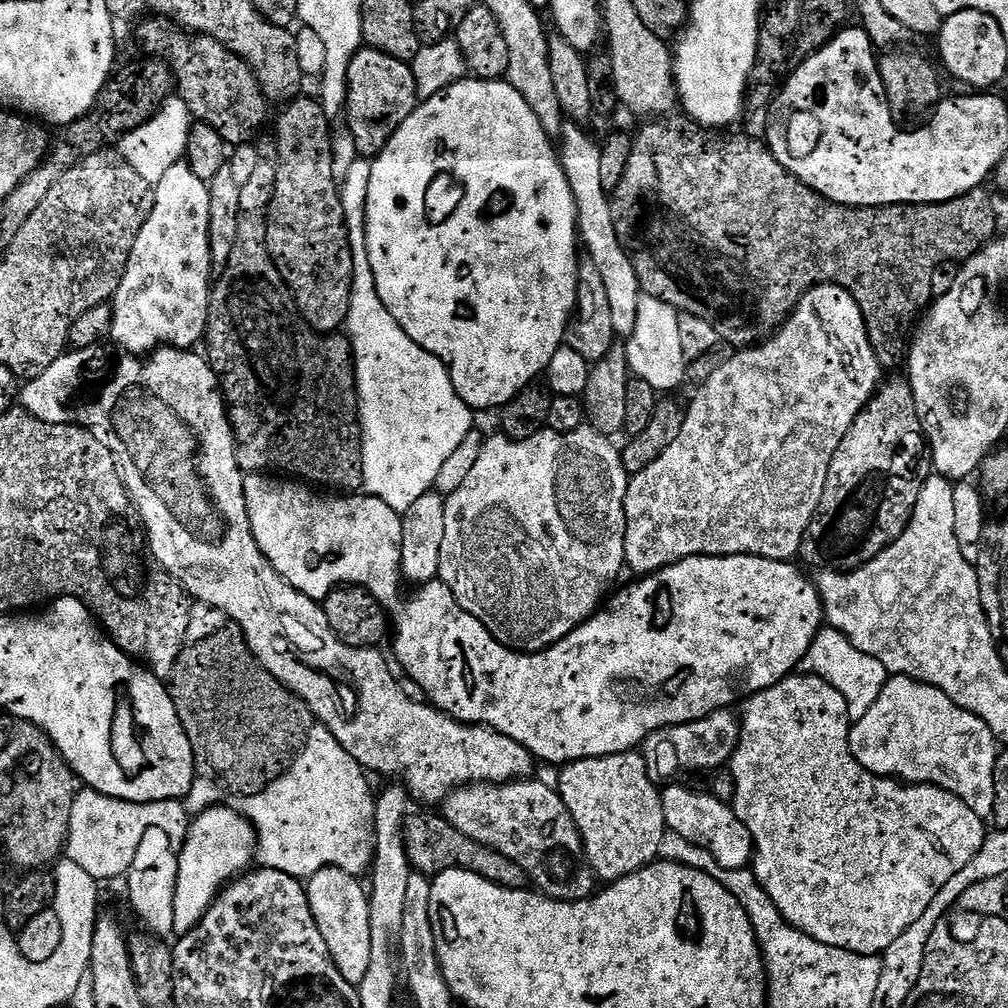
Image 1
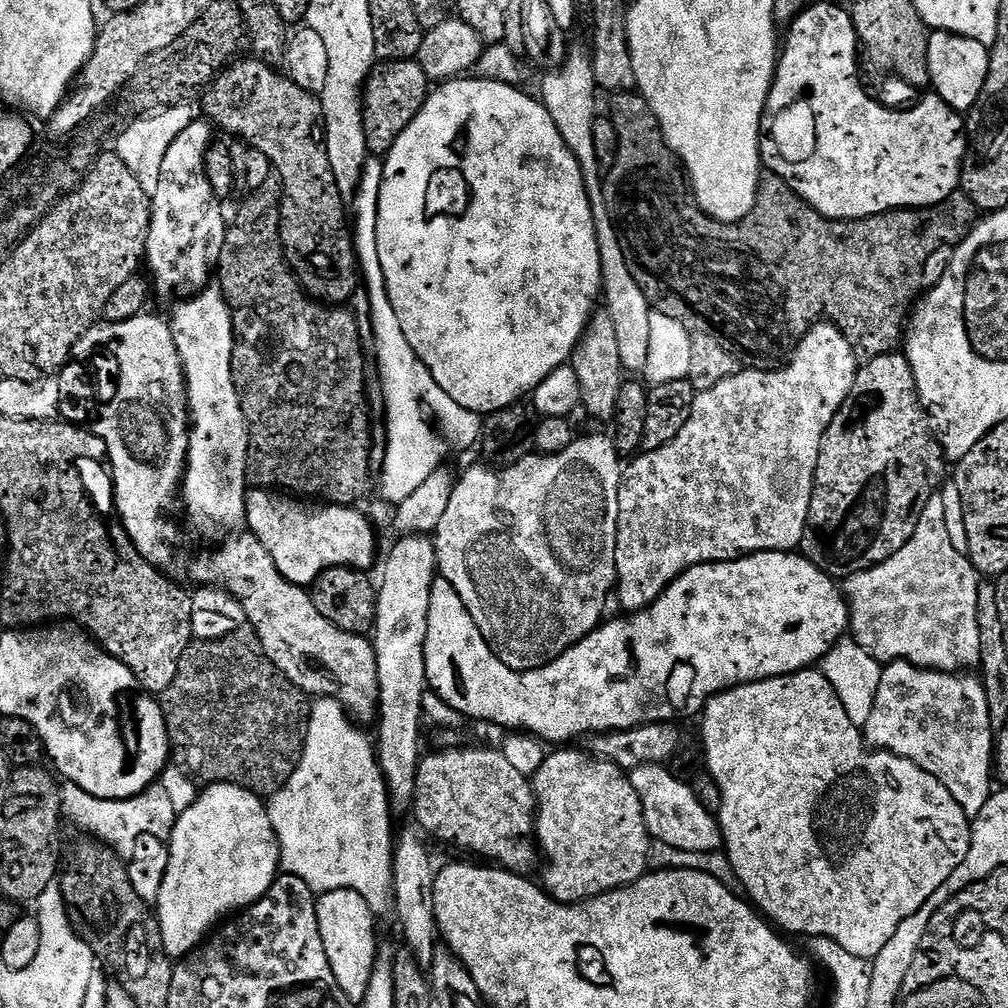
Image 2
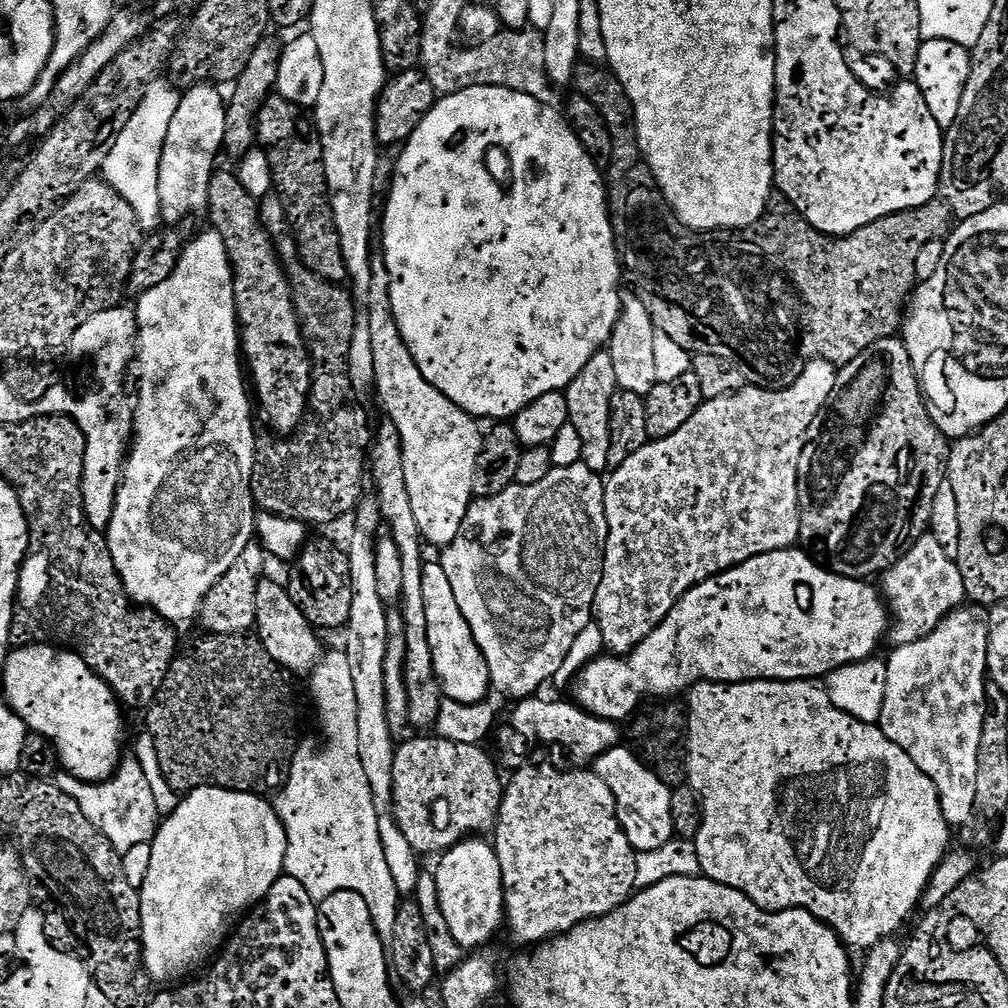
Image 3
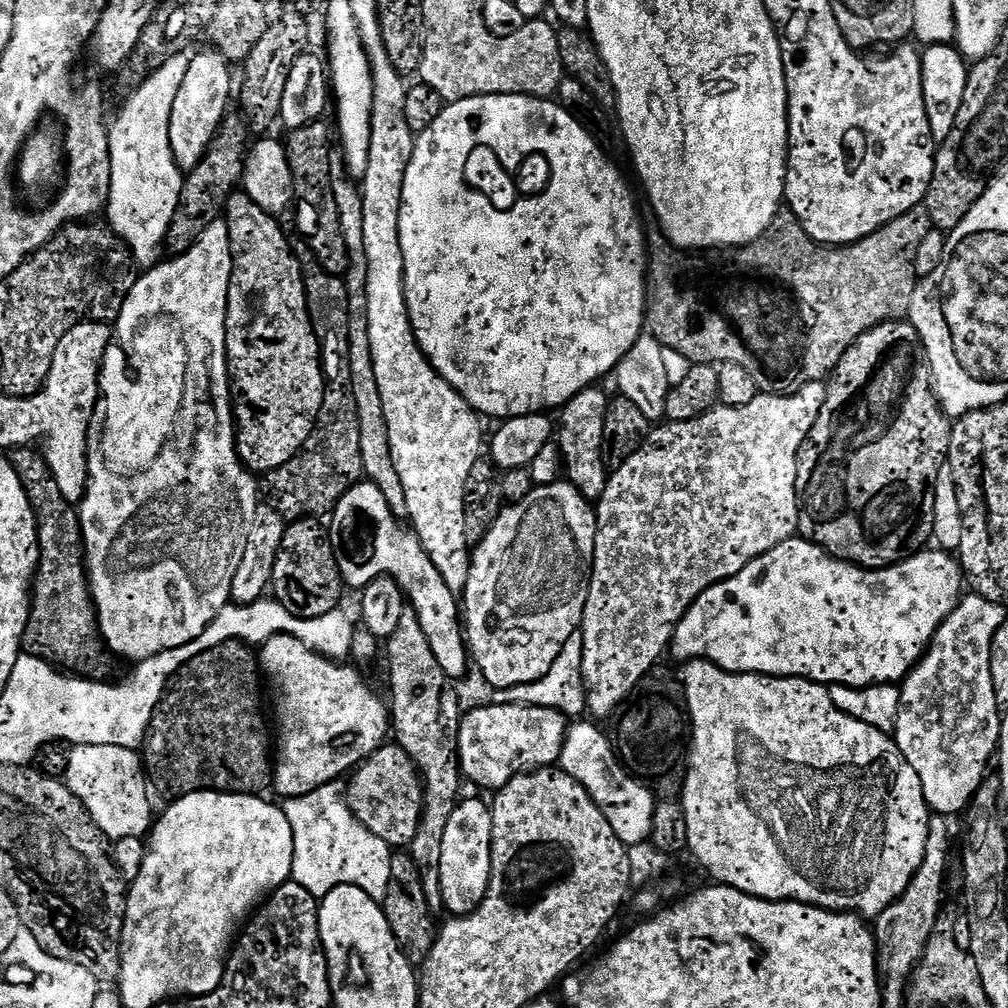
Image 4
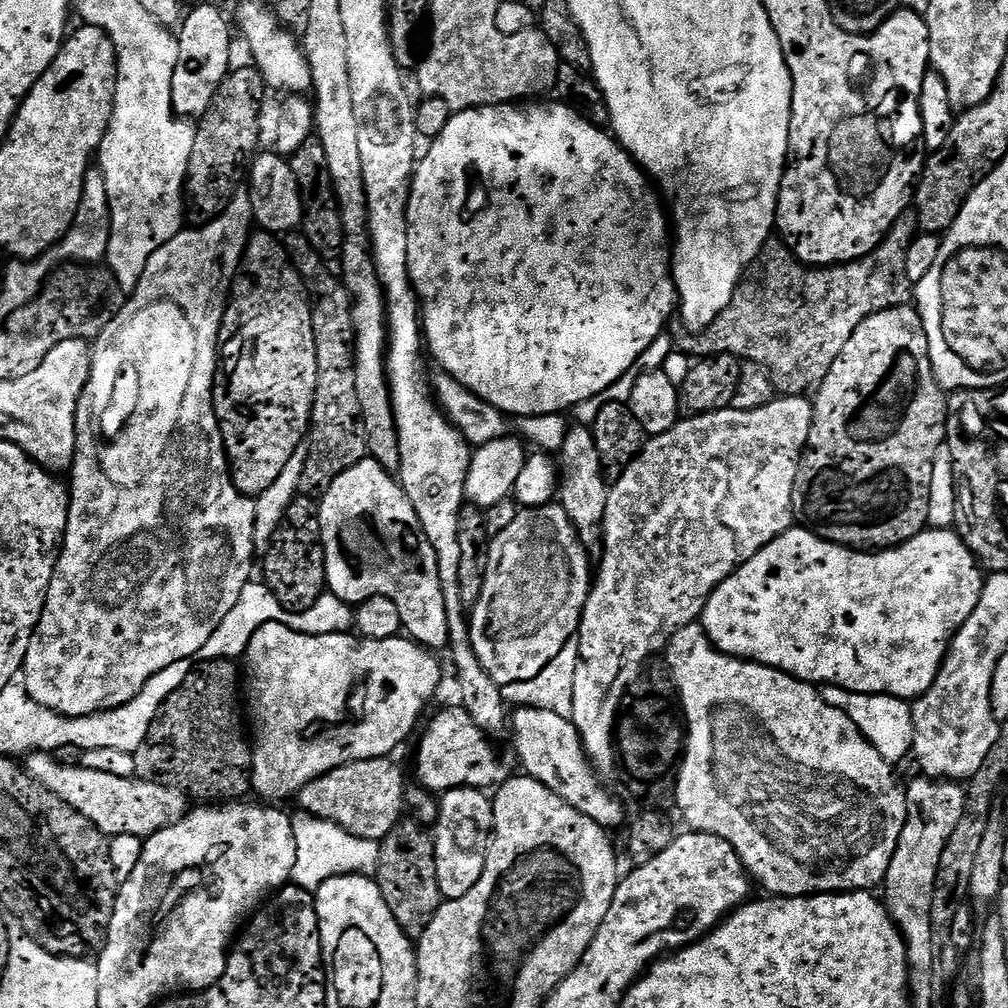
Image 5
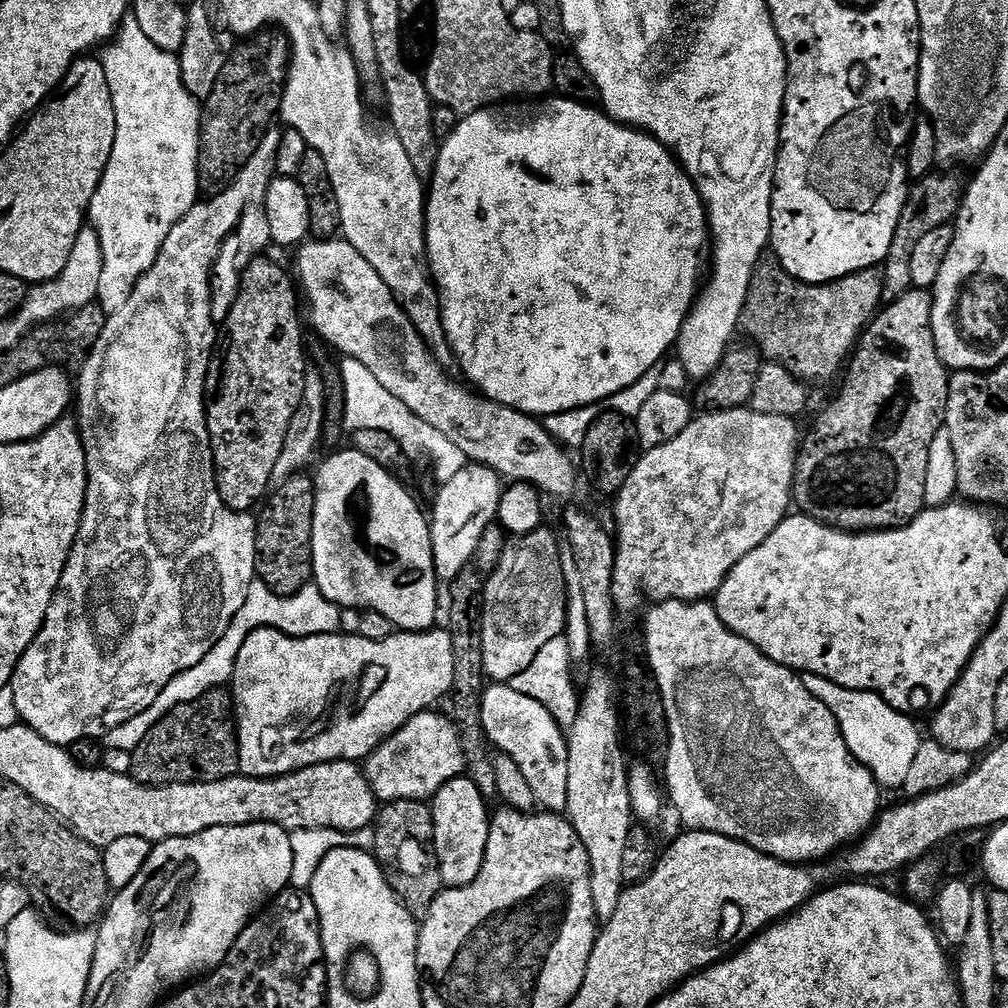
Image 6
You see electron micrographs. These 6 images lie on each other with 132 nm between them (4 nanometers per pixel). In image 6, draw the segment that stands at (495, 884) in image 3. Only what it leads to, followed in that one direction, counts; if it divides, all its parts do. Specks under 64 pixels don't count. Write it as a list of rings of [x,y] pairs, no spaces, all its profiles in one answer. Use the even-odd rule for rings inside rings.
[[[467,775],[459,776],[442,786],[442,790],[438,790],[430,801],[434,822],[431,847],[436,854],[436,861],[440,867],[440,882],[444,888],[470,886],[470,882],[478,878],[478,870],[482,870],[490,823],[490,811],[488,812],[484,804],[487,804],[486,797]]]

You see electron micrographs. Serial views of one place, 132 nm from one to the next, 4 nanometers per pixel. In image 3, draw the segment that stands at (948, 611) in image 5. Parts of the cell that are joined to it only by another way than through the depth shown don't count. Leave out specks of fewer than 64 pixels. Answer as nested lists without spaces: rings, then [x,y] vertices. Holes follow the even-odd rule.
[[[795,547],[784,548],[780,552],[767,552],[766,554],[762,554],[761,556],[755,556],[754,558],[750,558],[746,562],[742,562],[738,566],[734,566],[730,570],[726,570],[725,572],[719,572],[717,576],[712,576],[706,582],[702,582],[701,584],[695,584],[691,590],[689,590],[685,596],[683,596],[680,601],[674,606],[674,610],[670,610],[670,614],[666,614],[666,618],[662,623],[660,623],[655,630],[653,630],[649,636],[644,639],[644,641],[639,644],[633,652],[627,654],[604,654],[604,657],[601,660],[592,660],[588,665],[585,666],[584,669],[580,672],[580,681],[576,684],[576,696],[575,699],[578,701],[581,708],[586,712],[592,712],[598,718],[606,718],[607,720],[615,720],[617,722],[624,722],[629,719],[647,701],[649,698],[676,698],[676,696],[681,692],[681,694],[687,693],[693,686],[701,682],[715,682],[717,684],[745,684],[748,680],[810,680],[813,682],[819,681],[821,678],[826,678],[831,674],[834,670],[838,670],[842,666],[846,666],[847,664],[854,664],[858,660],[871,660],[873,657],[877,655],[876,647],[880,644],[880,639],[885,639],[886,633],[890,628],[890,612],[886,607],[886,601],[882,595],[881,589],[879,587],[876,588],[875,583],[869,582],[864,578],[857,578],[854,576],[840,576],[837,572],[833,572],[829,570],[823,563],[817,562],[807,551],[804,552],[796,552],[797,549]]]

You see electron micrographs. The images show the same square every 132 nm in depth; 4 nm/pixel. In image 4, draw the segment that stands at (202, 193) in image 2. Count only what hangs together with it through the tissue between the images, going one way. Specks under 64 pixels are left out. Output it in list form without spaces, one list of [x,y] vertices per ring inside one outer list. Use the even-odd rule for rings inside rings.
[[[219,52],[195,53],[190,62],[190,70],[186,70],[186,78],[182,78],[182,86],[178,86],[178,98],[174,98],[174,106],[170,110],[170,150],[176,159],[181,173],[193,172],[208,153],[210,142],[216,137],[216,131],[225,116],[229,115],[228,99],[234,96],[234,80],[229,61]]]

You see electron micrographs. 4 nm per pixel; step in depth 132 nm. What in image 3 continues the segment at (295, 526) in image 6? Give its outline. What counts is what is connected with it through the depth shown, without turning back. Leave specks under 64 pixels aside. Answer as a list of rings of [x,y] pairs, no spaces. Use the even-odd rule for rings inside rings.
[[[316,540],[313,544],[311,541],[305,543],[291,568],[292,577],[286,580],[286,587],[292,596],[292,601],[300,607],[302,614],[312,623],[313,628],[343,629],[350,618],[354,601],[347,551],[328,540]]]

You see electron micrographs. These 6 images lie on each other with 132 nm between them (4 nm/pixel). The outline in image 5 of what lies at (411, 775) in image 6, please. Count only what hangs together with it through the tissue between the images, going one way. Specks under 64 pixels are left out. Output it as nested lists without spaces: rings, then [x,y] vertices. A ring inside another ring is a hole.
[[[463,707],[442,709],[429,722],[416,748],[416,776],[420,779],[417,781],[434,794],[449,792],[451,788],[495,789],[508,779],[510,769],[492,749],[491,742]]]

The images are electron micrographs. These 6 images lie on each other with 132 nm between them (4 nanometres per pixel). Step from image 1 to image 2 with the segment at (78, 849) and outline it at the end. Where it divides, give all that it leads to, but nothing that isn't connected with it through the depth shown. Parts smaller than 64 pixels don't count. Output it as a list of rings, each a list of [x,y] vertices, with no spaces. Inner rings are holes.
[[[157,782],[142,794],[131,796],[125,800],[103,800],[86,794],[76,784],[65,783],[60,790],[62,812],[72,824],[81,828],[81,833],[95,838],[102,844],[117,850],[131,849],[138,838],[153,836],[159,840],[167,841],[172,835],[178,807],[172,801],[172,796],[163,788],[163,783]]]

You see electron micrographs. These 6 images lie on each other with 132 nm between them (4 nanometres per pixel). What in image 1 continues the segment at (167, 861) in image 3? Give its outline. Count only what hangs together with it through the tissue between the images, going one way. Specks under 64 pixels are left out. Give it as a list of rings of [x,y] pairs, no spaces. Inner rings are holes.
[[[224,807],[207,808],[205,812],[199,813],[189,823],[188,837],[184,847],[179,849],[178,886],[174,892],[174,933],[176,934],[194,930],[194,926],[198,926],[198,922],[204,917],[206,910],[212,905],[220,889],[231,884],[236,877],[243,876],[253,867],[256,856],[255,829],[245,819],[243,811],[236,810],[234,812],[232,809]]]

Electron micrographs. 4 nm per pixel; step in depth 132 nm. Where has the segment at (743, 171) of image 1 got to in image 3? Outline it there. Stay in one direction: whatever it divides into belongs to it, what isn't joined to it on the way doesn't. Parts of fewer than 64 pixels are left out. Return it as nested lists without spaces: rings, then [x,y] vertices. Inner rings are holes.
[[[584,62],[584,63],[581,63],[581,64],[580,64],[580,65],[579,65],[579,67],[577,67],[577,69],[576,69],[576,75],[575,75],[575,77],[574,77],[574,88],[576,88],[576,89],[575,89],[575,91],[576,91],[576,92],[577,92],[577,93],[579,93],[579,95],[581,95],[581,96],[585,96],[585,98],[586,98],[586,99],[588,99],[588,100],[589,100],[589,101],[590,101],[590,102],[594,102],[594,106],[598,106],[598,110],[599,110],[599,111],[600,111],[600,113],[601,113],[601,114],[602,114],[602,115],[603,115],[603,116],[604,116],[604,117],[605,117],[605,118],[606,118],[606,122],[607,122],[607,123],[608,123],[608,125],[609,125],[609,126],[610,126],[610,134],[611,134],[611,135],[612,135],[612,158],[611,158],[611,160],[609,160],[609,161],[607,161],[607,164],[606,164],[606,187],[607,187],[607,189],[608,189],[608,206],[609,206],[609,209],[610,209],[610,211],[611,211],[611,214],[612,214],[612,227],[613,227],[613,228],[615,228],[615,230],[616,230],[616,242],[617,242],[617,245],[620,245],[620,246],[622,246],[622,264],[623,264],[623,267],[624,267],[624,268],[625,268],[625,269],[626,269],[626,272],[627,272],[627,275],[628,275],[628,272],[629,272],[629,274],[630,274],[630,275],[632,275],[632,280],[633,280],[633,282],[634,282],[634,283],[636,283],[636,288],[637,288],[637,289],[636,289],[636,288],[635,288],[635,291],[636,291],[636,292],[637,292],[637,293],[638,293],[638,295],[639,295],[639,298],[640,298],[640,301],[642,301],[642,303],[644,303],[644,304],[645,304],[645,305],[646,305],[646,307],[647,307],[647,308],[648,308],[648,309],[649,309],[649,310],[650,310],[650,314],[651,314],[651,315],[652,315],[652,320],[653,320],[653,321],[654,321],[654,323],[655,323],[655,324],[656,324],[656,326],[657,326],[657,329],[659,329],[659,331],[661,331],[661,332],[665,332],[665,333],[666,333],[666,334],[668,334],[668,335],[669,335],[669,336],[670,336],[670,338],[672,338],[672,339],[676,339],[676,340],[677,340],[677,341],[678,341],[678,342],[679,342],[679,343],[680,343],[680,344],[681,344],[681,346],[683,346],[683,347],[684,347],[684,348],[685,348],[685,349],[686,349],[686,351],[688,351],[688,352],[690,352],[690,353],[691,353],[691,354],[692,354],[692,353],[696,353],[696,354],[699,354],[699,353],[702,353],[702,352],[713,352],[713,353],[714,353],[714,354],[722,354],[722,358],[734,358],[734,359],[735,359],[735,360],[737,360],[737,361],[738,361],[738,362],[742,362],[742,363],[743,363],[743,364],[744,364],[744,365],[745,365],[745,366],[747,366],[747,367],[748,367],[748,369],[750,369],[750,370],[751,370],[751,371],[752,371],[752,375],[753,375],[753,377],[755,377],[755,379],[756,379],[756,380],[757,380],[757,381],[760,381],[760,382],[763,382],[763,383],[764,383],[764,384],[765,384],[765,385],[768,385],[768,386],[771,386],[771,387],[772,387],[772,388],[773,388],[773,389],[778,389],[778,388],[788,388],[788,387],[790,387],[790,386],[791,386],[791,384],[792,384],[792,383],[793,383],[793,382],[794,382],[794,381],[796,381],[796,377],[797,377],[797,376],[800,376],[800,375],[802,375],[802,373],[804,373],[804,364],[803,364],[803,363],[800,363],[800,362],[807,362],[807,361],[810,361],[810,360],[829,360],[829,361],[831,361],[831,363],[832,363],[832,364],[834,364],[834,365],[837,365],[837,366],[843,366],[843,365],[846,365],[846,364],[849,364],[849,363],[850,363],[850,362],[851,362],[851,360],[853,360],[853,359],[854,359],[854,358],[858,358],[858,354],[862,354],[862,350],[866,350],[866,349],[867,349],[867,348],[869,348],[869,347],[870,347],[870,346],[874,346],[874,342],[878,342],[878,341],[879,341],[879,340],[881,340],[881,339],[882,339],[882,338],[886,338],[886,337],[887,337],[887,336],[894,336],[894,335],[897,335],[897,333],[899,333],[899,332],[900,332],[900,331],[901,331],[901,328],[902,328],[902,325],[903,325],[903,323],[904,323],[904,321],[905,321],[905,319],[906,319],[906,305],[907,305],[907,304],[908,304],[908,303],[909,303],[909,300],[910,300],[910,297],[911,297],[911,296],[912,296],[912,295],[913,295],[913,292],[914,292],[914,289],[915,289],[915,288],[916,288],[916,287],[917,287],[917,284],[918,284],[918,281],[917,281],[917,279],[916,279],[916,267],[917,267],[917,266],[918,266],[918,254],[919,254],[919,253],[920,253],[920,251],[921,251],[921,250],[923,250],[923,248],[924,248],[924,247],[926,247],[926,242],[934,242],[934,241],[935,241],[935,240],[944,240],[944,239],[945,239],[945,237],[947,237],[947,236],[948,236],[948,235],[949,235],[949,233],[951,233],[951,231],[952,231],[952,229],[953,229],[953,227],[954,227],[954,217],[953,217],[953,214],[952,214],[952,210],[951,210],[951,208],[950,208],[950,206],[949,206],[949,205],[948,205],[948,204],[947,204],[947,203],[946,203],[946,201],[944,201],[944,199],[942,199],[942,198],[937,198],[937,199],[935,199],[935,200],[931,200],[931,201],[930,201],[930,202],[926,202],[926,203],[925,203],[925,204],[923,204],[923,205],[922,205],[922,206],[918,206],[918,207],[917,207],[917,208],[911,208],[911,209],[910,209],[910,210],[902,210],[902,211],[901,211],[901,212],[895,212],[895,213],[894,213],[894,214],[890,214],[890,215],[889,215],[889,216],[887,216],[887,217],[886,217],[886,218],[878,218],[878,219],[877,219],[877,220],[875,220],[875,221],[874,221],[874,222],[870,222],[870,223],[869,223],[869,224],[867,224],[867,225],[866,225],[866,226],[862,226],[862,227],[861,227],[861,228],[859,228],[859,229],[858,229],[858,230],[854,230],[854,231],[853,231],[853,232],[851,232],[851,234],[849,234],[849,235],[848,235],[848,236],[827,236],[827,235],[826,235],[826,234],[822,234],[822,233],[821,233],[821,232],[819,232],[819,231],[818,231],[818,229],[817,229],[817,228],[815,228],[815,227],[814,227],[814,226],[810,226],[810,222],[809,222],[809,221],[808,221],[808,219],[806,219],[806,218],[805,218],[805,217],[804,217],[804,214],[803,214],[803,212],[801,212],[801,211],[800,211],[800,209],[799,209],[799,207],[797,207],[797,205],[796,205],[796,204],[795,204],[795,203],[792,203],[792,202],[784,202],[784,203],[788,203],[788,204],[776,204],[776,203],[773,203],[773,204],[772,204],[772,205],[771,205],[771,207],[769,207],[769,209],[768,209],[768,211],[767,211],[767,212],[765,212],[765,213],[764,213],[764,217],[763,217],[763,218],[761,218],[761,219],[760,219],[760,220],[759,220],[759,221],[758,221],[758,222],[757,222],[757,223],[756,223],[756,224],[751,224],[751,226],[749,226],[749,228],[737,228],[737,229],[735,229],[735,230],[721,230],[721,231],[719,231],[719,232],[698,232],[698,231],[695,231],[695,230],[690,230],[690,229],[689,229],[689,228],[687,228],[687,226],[685,226],[685,224],[681,224],[681,222],[680,222],[680,220],[679,220],[679,219],[678,219],[678,218],[677,218],[677,216],[675,216],[675,215],[674,215],[674,213],[673,213],[673,210],[672,210],[672,208],[671,208],[671,206],[670,206],[670,205],[668,205],[668,200],[667,200],[667,198],[665,198],[665,196],[664,196],[664,191],[662,191],[662,190],[661,190],[661,188],[660,188],[660,186],[659,186],[659,184],[657,184],[657,182],[656,182],[656,179],[655,179],[655,178],[654,178],[654,174],[653,174],[653,173],[652,173],[652,172],[651,172],[651,170],[650,170],[650,169],[648,169],[648,166],[647,166],[647,164],[645,164],[645,163],[644,163],[644,161],[643,161],[643,159],[642,159],[642,157],[641,157],[641,154],[640,154],[640,145],[639,145],[639,144],[637,144],[637,142],[636,142],[636,111],[634,111],[634,109],[632,109],[632,103],[631,103],[631,102],[630,102],[630,98],[629,98],[629,97],[628,97],[628,95],[627,95],[627,94],[626,94],[626,90],[625,90],[625,89],[624,89],[624,87],[623,87],[623,86],[622,86],[622,82],[621,82],[621,81],[620,81],[620,80],[619,80],[619,78],[617,78],[617,77],[616,77],[616,76],[615,76],[615,74],[614,74],[614,73],[612,73],[612,69],[611,69],[611,68],[609,68],[609,67],[607,67],[607,66],[601,66],[601,65],[600,65],[600,64],[599,64],[599,63],[596,63],[596,62]],[[792,352],[796,352],[796,356],[797,356],[797,358],[798,358],[798,359],[800,359],[800,362],[798,362],[798,364],[792,364]]]

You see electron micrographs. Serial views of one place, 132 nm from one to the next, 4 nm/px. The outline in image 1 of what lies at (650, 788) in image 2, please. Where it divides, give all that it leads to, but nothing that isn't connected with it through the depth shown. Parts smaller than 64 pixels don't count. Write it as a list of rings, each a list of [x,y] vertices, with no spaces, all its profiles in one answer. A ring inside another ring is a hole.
[[[669,783],[662,792],[662,810],[667,831],[682,834],[686,842],[694,842],[702,850],[714,854],[714,858],[718,858],[718,862],[730,870],[748,868],[754,860],[752,835],[736,817],[735,807],[731,803],[720,801],[707,791],[696,793],[694,789],[683,788],[676,783]]]

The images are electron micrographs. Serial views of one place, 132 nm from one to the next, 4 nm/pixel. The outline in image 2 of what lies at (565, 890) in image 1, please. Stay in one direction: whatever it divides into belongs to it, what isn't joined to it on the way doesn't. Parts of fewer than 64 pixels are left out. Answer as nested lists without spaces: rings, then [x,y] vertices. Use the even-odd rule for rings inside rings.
[[[448,748],[445,752],[432,752],[420,761],[417,770],[417,790],[412,808],[416,820],[432,836],[457,844],[468,852],[485,856],[485,861],[517,874],[531,873],[538,857],[536,830],[536,794],[529,777],[518,774],[507,762],[503,752],[492,748]]]

